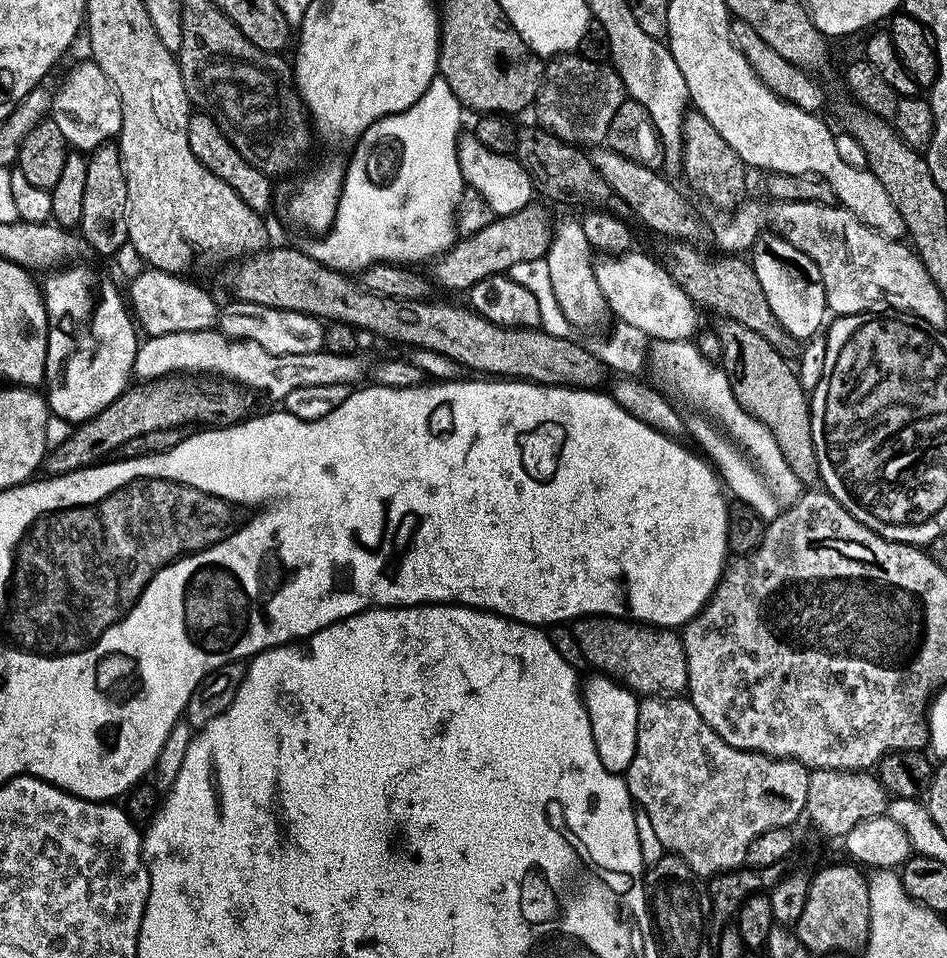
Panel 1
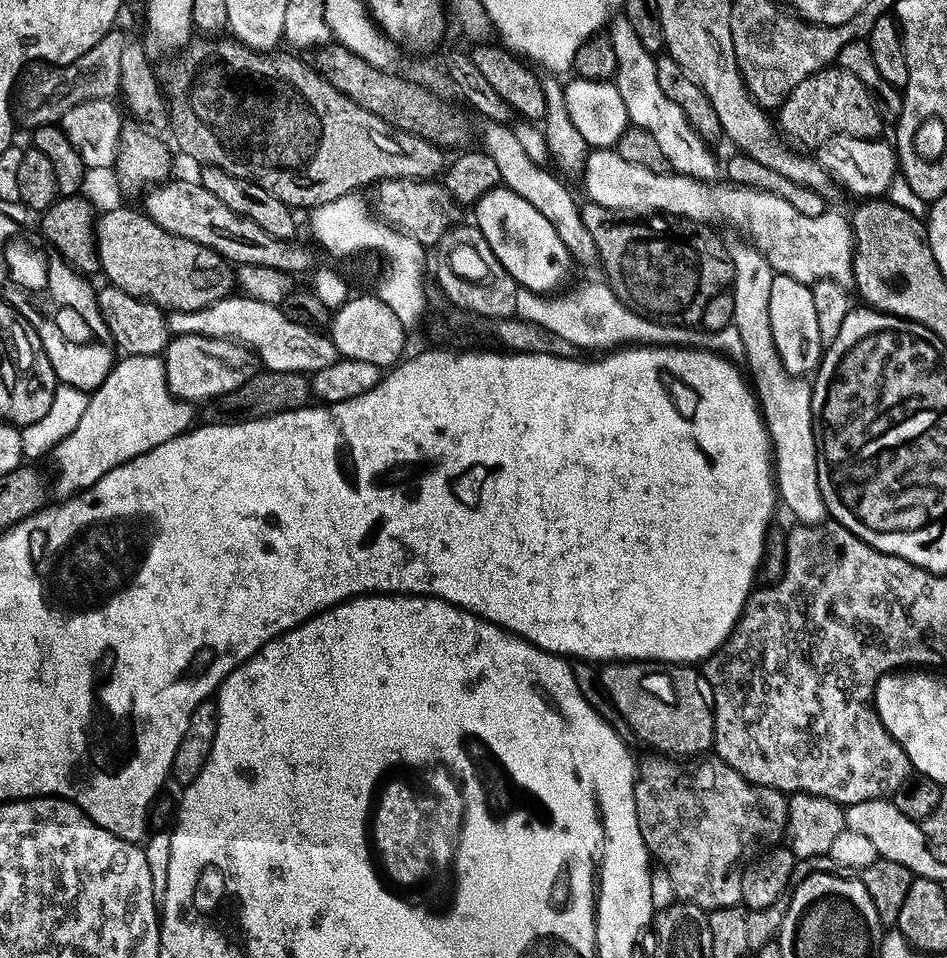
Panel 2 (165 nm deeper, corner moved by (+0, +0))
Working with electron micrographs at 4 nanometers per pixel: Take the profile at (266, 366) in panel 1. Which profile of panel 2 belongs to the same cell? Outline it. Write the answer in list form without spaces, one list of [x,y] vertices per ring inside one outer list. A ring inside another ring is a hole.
[[[124,356],[113,364],[110,374],[94,389],[88,397],[88,405],[78,426],[66,438],[53,448],[50,453],[52,468],[56,477],[50,480],[50,492],[56,498],[76,496],[85,492],[94,482],[98,482],[107,472],[146,454],[151,448],[162,446],[170,438],[180,436],[189,431],[187,424],[188,412],[183,403],[178,402],[167,386],[167,374],[164,369],[164,360],[160,356]]]

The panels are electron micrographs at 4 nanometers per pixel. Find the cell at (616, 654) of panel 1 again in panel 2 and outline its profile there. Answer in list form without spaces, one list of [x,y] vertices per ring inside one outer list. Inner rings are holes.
[[[622,660],[605,663],[600,668],[600,677],[602,686],[606,686],[618,714],[622,714],[622,718],[626,718],[632,736],[640,739],[644,744],[649,744],[652,747],[649,749],[669,758],[684,758],[680,756],[700,758],[707,753],[704,752],[707,748],[709,751],[713,747],[716,738],[716,719],[712,705],[712,691],[710,682],[699,667],[661,666],[656,662]]]

